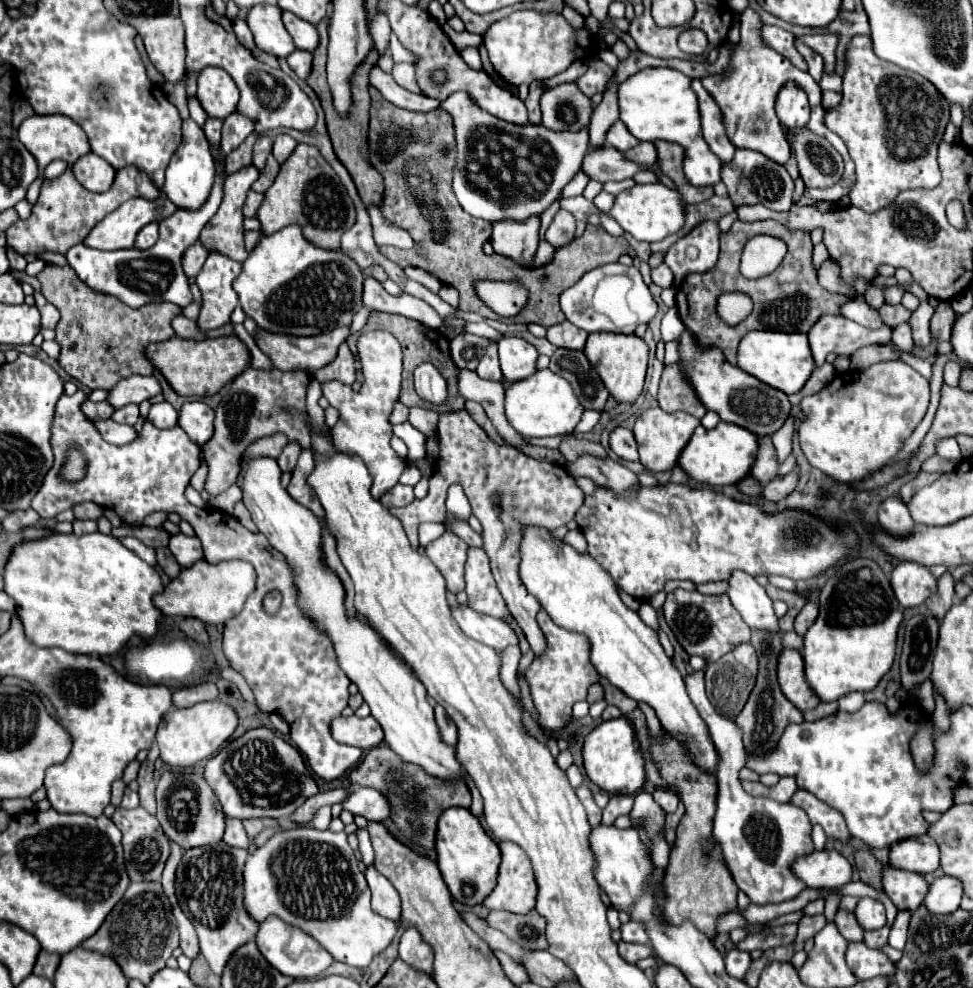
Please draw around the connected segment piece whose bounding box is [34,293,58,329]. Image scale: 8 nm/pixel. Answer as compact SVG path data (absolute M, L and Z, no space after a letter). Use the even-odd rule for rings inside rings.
M34 293L34 299L36 299L36 307L42 315L42 327L54 329L58 323L58 309L54 305L50 305L42 293Z

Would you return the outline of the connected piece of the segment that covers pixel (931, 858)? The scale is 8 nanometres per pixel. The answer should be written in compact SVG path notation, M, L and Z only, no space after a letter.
M930 835L894 843L890 849L890 865L914 873L932 873L940 867L938 845Z

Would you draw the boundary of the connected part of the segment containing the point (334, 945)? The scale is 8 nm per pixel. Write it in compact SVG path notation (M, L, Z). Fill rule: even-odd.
M314 827L274 833L246 859L244 909L258 923L276 915L314 937L336 961L368 967L372 957L394 939L396 923L372 911L370 889L346 837L344 831L332 833Z

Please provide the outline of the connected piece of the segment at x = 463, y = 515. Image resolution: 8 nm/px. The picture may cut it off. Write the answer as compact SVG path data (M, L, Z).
M452 485L448 489L446 519L452 521L452 517L454 517L454 521L468 521L468 517L470 517L470 505L468 505L468 499L460 485Z

